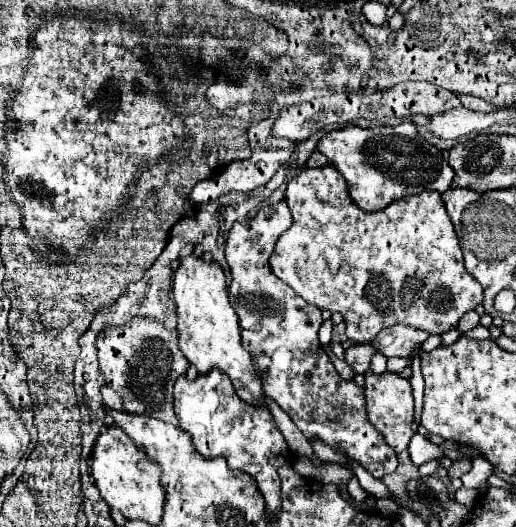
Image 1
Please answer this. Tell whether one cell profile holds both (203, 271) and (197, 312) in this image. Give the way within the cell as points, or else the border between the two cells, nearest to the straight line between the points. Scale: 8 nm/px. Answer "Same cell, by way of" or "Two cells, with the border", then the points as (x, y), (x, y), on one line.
Same cell, by way of (198, 311)

